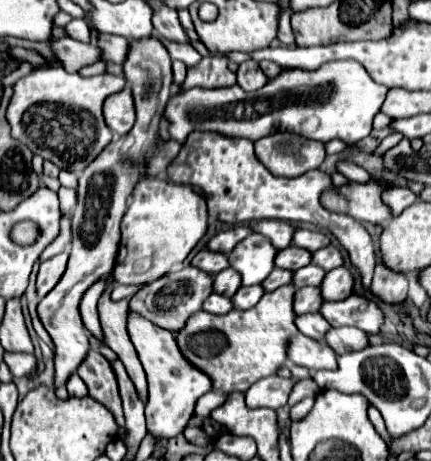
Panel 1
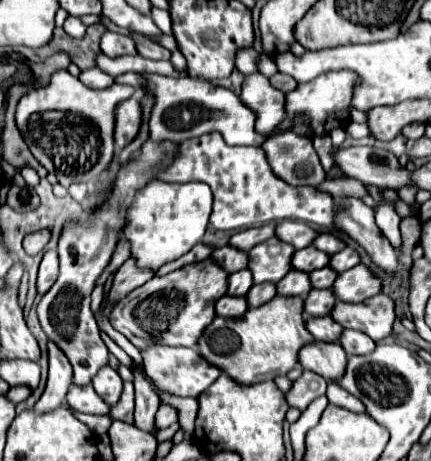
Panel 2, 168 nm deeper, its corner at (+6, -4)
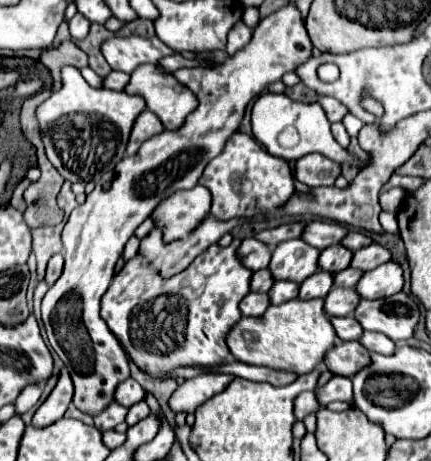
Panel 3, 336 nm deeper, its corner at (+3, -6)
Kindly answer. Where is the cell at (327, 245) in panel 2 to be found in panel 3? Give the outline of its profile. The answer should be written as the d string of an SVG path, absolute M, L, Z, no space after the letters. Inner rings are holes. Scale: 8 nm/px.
M349 230L349 234L341 240L341 244L347 246L351 252L355 252L355 250L359 250L359 248L363 248L363 246L369 246L369 244L371 244L371 238L367 238L367 236L361 234L361 232Z

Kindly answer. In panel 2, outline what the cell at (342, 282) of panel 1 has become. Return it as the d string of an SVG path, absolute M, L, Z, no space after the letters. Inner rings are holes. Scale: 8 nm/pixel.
M364 264L354 266L338 276L334 282L334 294L344 302L362 302L382 292L382 280Z

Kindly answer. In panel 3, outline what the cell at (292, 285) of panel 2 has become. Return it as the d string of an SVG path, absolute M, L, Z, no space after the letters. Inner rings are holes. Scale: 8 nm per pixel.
M319 270L299 284L299 298L303 298L303 300L325 298L327 292L331 290L331 286L333 286L333 274Z

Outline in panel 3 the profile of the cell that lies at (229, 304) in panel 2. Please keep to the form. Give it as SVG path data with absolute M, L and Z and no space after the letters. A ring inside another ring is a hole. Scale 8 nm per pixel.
M247 294L241 302L239 302L239 310L243 316L261 316L269 306L269 298L267 294Z

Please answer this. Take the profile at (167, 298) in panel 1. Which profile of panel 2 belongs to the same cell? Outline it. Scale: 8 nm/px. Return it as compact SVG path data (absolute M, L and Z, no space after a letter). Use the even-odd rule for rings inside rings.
M212 258L182 266L166 276L156 276L144 286L120 298L108 314L114 330L122 332L138 350L152 344L162 346L196 346L206 326L216 318L214 304L228 292L228 272Z

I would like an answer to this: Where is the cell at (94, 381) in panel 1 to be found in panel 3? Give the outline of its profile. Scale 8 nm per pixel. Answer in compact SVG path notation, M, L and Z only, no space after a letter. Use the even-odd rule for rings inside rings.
M133 378L123 380L123 384L119 384L119 388L115 388L115 402L119 402L125 408L133 406L135 402L139 402L143 398L145 398L145 390Z

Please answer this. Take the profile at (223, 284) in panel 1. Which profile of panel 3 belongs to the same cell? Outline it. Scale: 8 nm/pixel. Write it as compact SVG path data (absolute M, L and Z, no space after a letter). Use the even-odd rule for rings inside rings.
M259 270L259 272L253 272L251 276L251 292L267 292L273 284L273 278L269 274L269 270Z

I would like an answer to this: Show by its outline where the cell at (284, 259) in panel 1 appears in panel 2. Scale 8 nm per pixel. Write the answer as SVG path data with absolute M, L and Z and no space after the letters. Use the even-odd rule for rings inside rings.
M308 246L304 250L296 252L296 258L292 258L292 266L296 270L304 270L304 272L312 272L318 268L326 268L330 262L330 256L314 246Z

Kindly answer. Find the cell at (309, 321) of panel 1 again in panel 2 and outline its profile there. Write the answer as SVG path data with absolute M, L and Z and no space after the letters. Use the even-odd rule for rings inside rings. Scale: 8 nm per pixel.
M308 316L306 326L308 326L308 332L316 340L324 340L324 342L338 342L340 334L344 330L332 316L318 316L318 318Z

